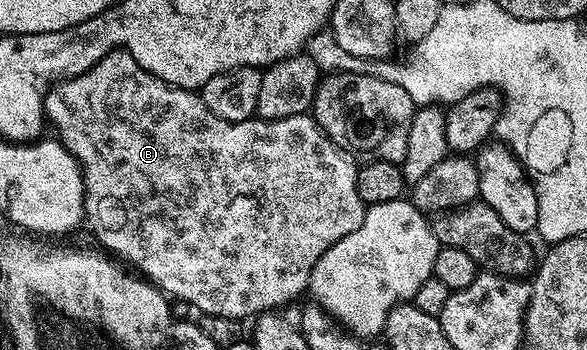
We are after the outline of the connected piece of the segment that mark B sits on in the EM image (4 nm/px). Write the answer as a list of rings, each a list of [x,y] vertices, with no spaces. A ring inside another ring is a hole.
[[[123,49],[111,51],[86,73],[76,75],[73,79],[63,78],[52,86],[48,96],[44,98],[44,114],[51,130],[52,127],[56,130],[55,138],[79,164],[80,174],[84,177],[86,223],[92,226],[97,241],[105,247],[103,250],[113,251],[108,252],[113,256],[121,255],[116,257],[125,264],[133,263],[137,267],[135,270],[161,291],[193,303],[198,309],[197,312],[206,315],[244,321],[247,320],[247,315],[255,317],[261,313],[284,309],[280,307],[286,306],[291,299],[296,299],[308,291],[308,279],[312,276],[314,265],[320,260],[322,253],[326,253],[326,249],[346,237],[346,233],[354,233],[354,229],[358,229],[358,225],[362,225],[364,220],[366,205],[362,197],[358,197],[357,164],[321,132],[311,114],[305,113],[285,119],[253,117],[241,123],[222,121],[214,113],[210,113],[210,109],[206,109],[197,92],[184,91],[180,87],[172,87],[169,83],[162,82],[146,69],[142,69],[142,65],[134,61],[130,52]]]

